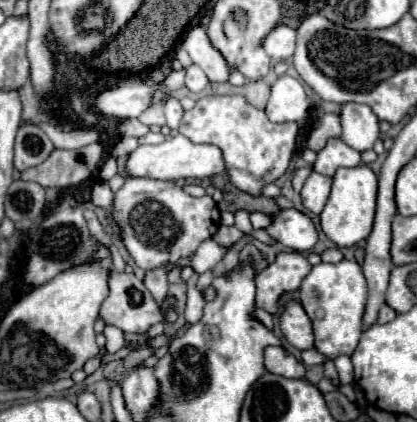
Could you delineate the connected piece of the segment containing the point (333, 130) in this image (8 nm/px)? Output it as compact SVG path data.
M325 114L311 130L309 140L307 140L307 148L319 152L325 142L329 138L339 138L341 136L341 124L339 124L339 116L337 114Z

